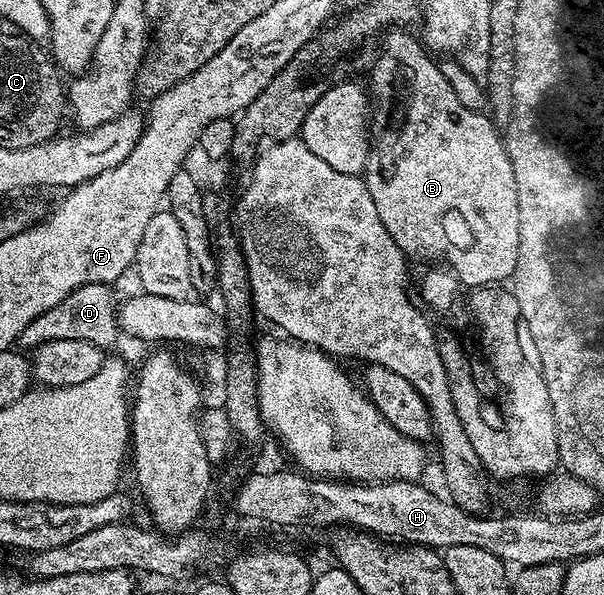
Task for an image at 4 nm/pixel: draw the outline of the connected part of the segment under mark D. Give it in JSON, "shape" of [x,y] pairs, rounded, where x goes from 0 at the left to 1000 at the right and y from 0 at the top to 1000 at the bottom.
{"shape":[[[174,474],[139,477],[126,484],[126,491],[106,497],[93,518],[79,518],[79,524],[60,531],[60,538],[53,538],[53,545],[33,558],[28,580],[61,585],[86,571],[146,571],[146,578],[180,585],[199,568],[192,504],[189,508],[189,494],[182,487],[187,486]]]}

